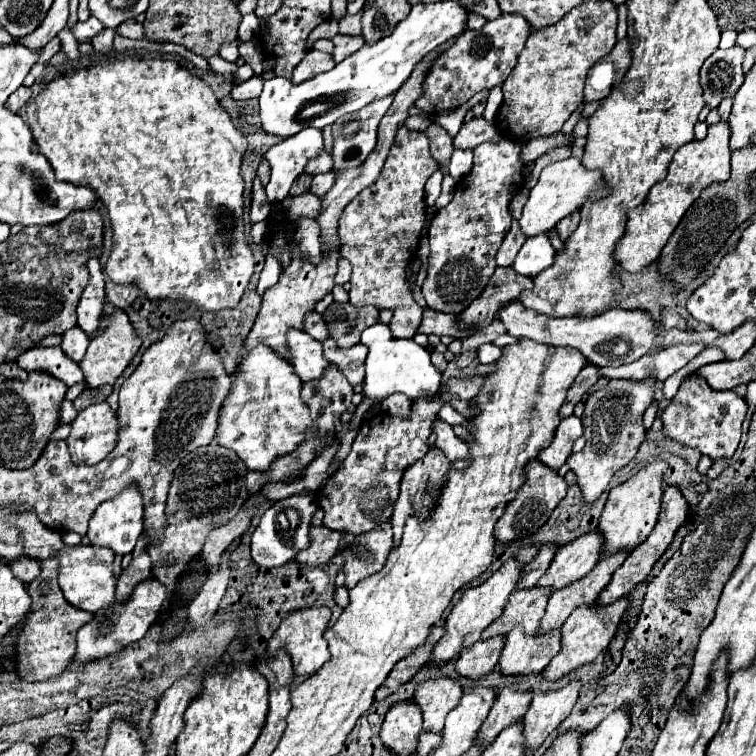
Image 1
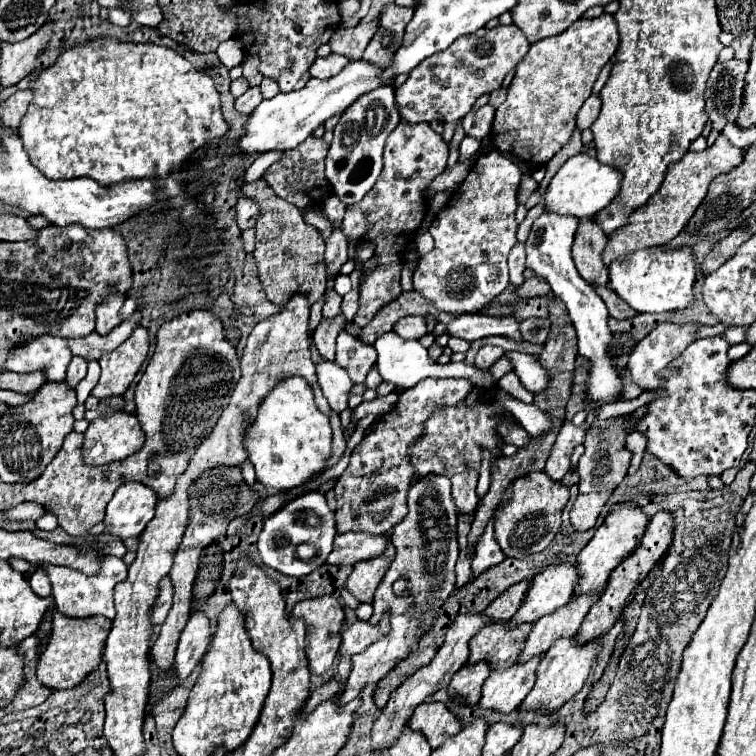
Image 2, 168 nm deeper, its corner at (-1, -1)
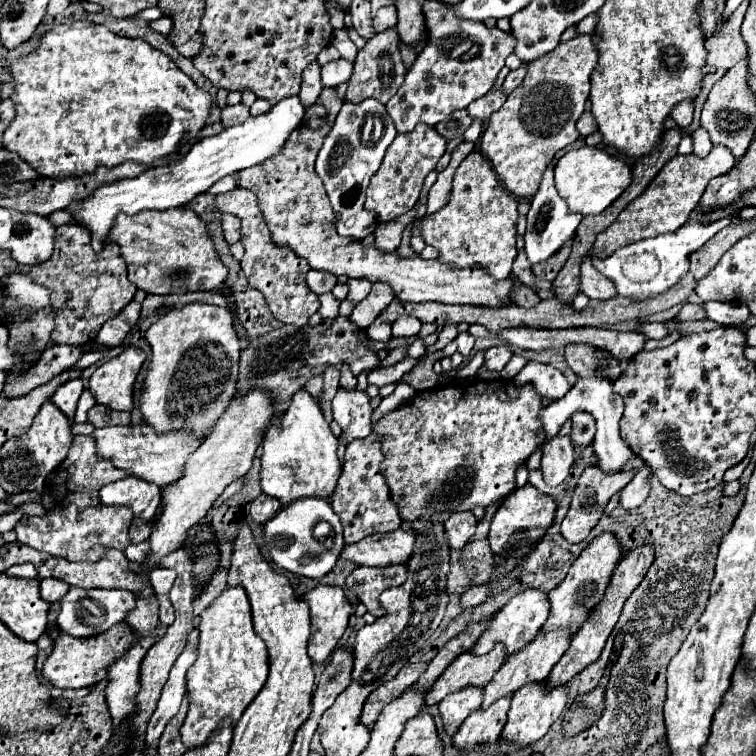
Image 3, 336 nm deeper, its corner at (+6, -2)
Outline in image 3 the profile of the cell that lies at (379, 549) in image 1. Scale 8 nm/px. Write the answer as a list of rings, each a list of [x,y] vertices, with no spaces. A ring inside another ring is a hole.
[[[404,565],[356,567],[346,579],[346,589],[352,589],[374,617],[380,617],[384,615],[384,609],[380,607],[378,601],[380,593],[386,591],[388,587],[402,585],[406,575],[408,571]]]

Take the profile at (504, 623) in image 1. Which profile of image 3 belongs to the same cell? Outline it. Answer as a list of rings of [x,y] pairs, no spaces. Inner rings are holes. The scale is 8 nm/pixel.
[[[496,645],[488,655],[476,657],[470,651],[462,653],[452,661],[452,665],[444,671],[444,675],[434,683],[432,691],[428,691],[428,699],[424,705],[438,705],[448,693],[460,691],[464,687],[484,687],[490,683],[492,675],[504,663],[504,647]]]

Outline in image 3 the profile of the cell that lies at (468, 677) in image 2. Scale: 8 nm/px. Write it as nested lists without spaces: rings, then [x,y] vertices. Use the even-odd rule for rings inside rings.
[[[466,687],[462,691],[450,693],[440,705],[440,717],[442,717],[442,725],[446,729],[448,735],[454,735],[460,729],[460,723],[464,723],[464,719],[472,713],[478,711],[482,705],[482,689],[480,687]]]

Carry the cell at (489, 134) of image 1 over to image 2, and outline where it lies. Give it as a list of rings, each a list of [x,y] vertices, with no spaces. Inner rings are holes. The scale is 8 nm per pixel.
[[[489,104],[475,110],[475,112],[469,112],[465,118],[463,118],[463,130],[467,136],[471,138],[477,138],[477,140],[483,140],[491,134],[491,124],[493,124],[493,114],[495,114],[495,108],[491,108]]]

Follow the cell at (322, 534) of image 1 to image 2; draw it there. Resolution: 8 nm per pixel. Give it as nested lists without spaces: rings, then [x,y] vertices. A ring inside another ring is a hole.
[[[337,534],[333,542],[333,550],[327,556],[327,564],[355,564],[359,560],[369,560],[373,556],[383,554],[387,544],[387,536],[373,534]]]

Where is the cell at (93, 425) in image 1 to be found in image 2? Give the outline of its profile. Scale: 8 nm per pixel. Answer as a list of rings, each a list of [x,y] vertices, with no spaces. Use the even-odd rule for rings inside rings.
[[[105,412],[83,434],[83,462],[109,464],[137,452],[145,442],[139,420],[127,412]]]

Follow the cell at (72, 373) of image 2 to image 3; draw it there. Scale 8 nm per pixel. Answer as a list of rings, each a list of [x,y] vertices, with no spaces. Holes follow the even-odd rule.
[[[72,379],[64,383],[52,397],[52,403],[70,419],[70,423],[74,423],[74,413],[76,413],[76,405],[78,405],[82,389],[84,389],[82,379]]]

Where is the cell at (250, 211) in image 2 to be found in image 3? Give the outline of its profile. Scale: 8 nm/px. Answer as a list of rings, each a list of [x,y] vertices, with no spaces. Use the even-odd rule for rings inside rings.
[[[222,215],[222,233],[228,245],[240,241],[240,219],[234,215]]]

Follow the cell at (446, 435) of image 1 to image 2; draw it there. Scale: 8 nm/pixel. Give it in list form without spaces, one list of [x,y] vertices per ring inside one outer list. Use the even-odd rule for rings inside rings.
[[[465,470],[461,474],[453,474],[451,486],[453,486],[453,498],[455,498],[457,512],[471,514],[477,508],[475,506],[477,504],[477,494],[475,494],[477,470]]]

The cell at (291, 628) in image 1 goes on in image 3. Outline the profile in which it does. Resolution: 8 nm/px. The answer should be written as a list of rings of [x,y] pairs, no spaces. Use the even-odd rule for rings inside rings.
[[[318,585],[302,595],[302,599],[310,603],[312,617],[308,655],[316,663],[324,663],[348,627],[352,605],[344,595],[344,589],[332,585]]]

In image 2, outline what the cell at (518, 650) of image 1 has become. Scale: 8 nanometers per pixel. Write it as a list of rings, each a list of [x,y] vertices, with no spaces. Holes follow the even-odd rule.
[[[535,656],[529,662],[515,662],[513,666],[497,666],[485,686],[479,704],[483,708],[495,708],[501,712],[515,710],[525,694],[529,694],[535,682],[535,670],[543,656]]]

